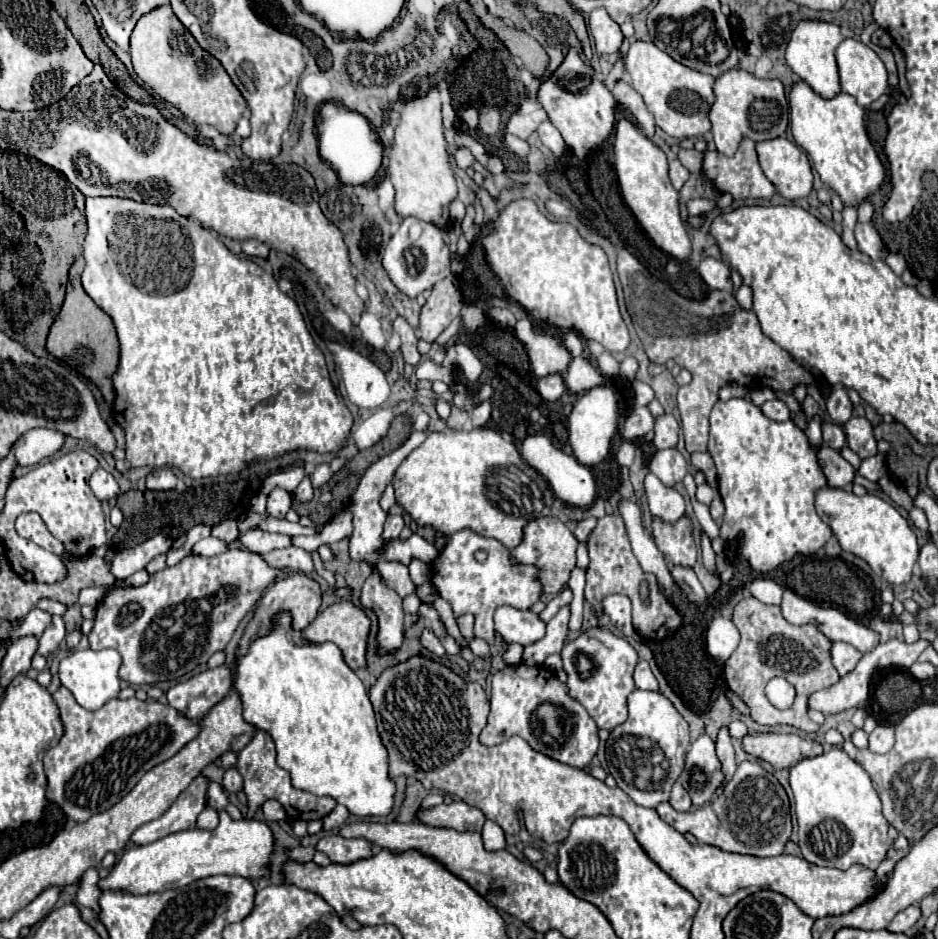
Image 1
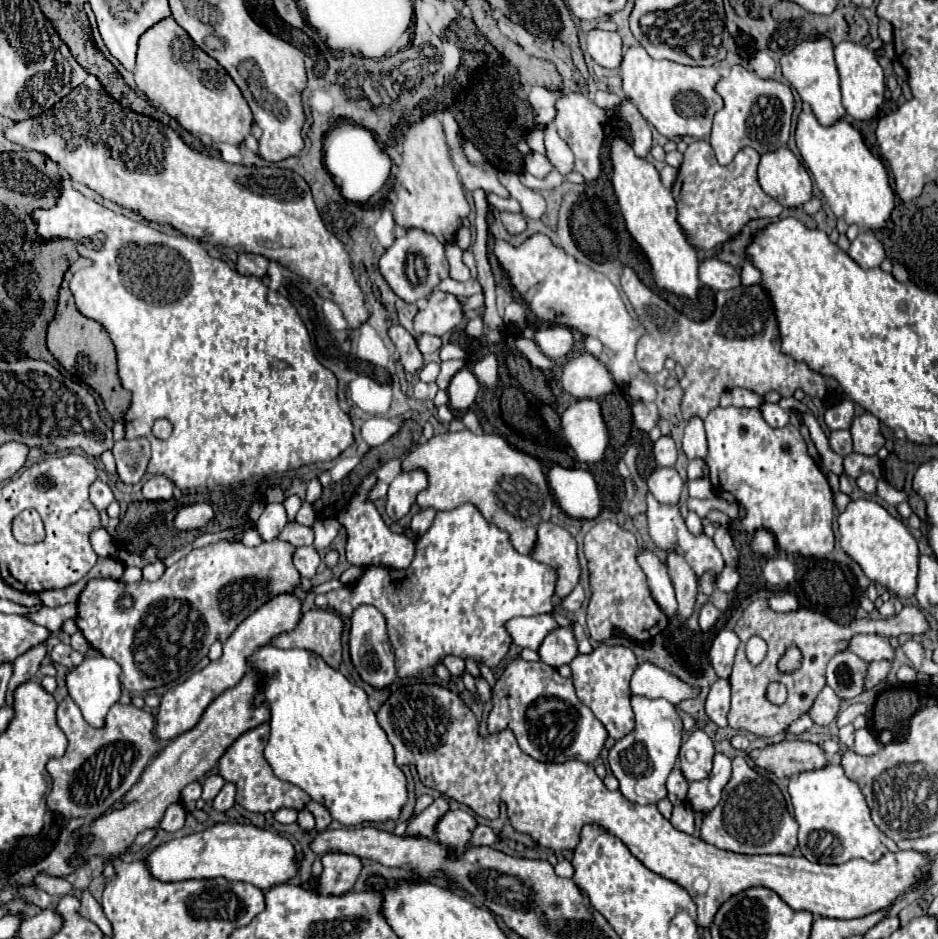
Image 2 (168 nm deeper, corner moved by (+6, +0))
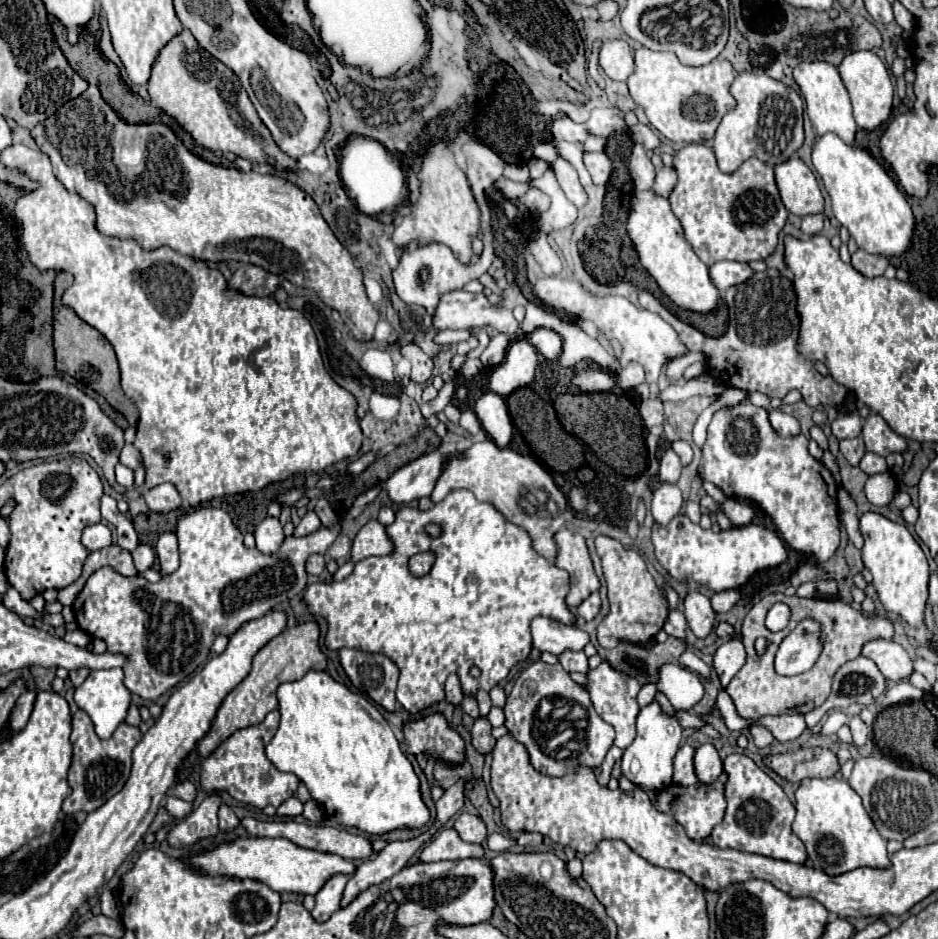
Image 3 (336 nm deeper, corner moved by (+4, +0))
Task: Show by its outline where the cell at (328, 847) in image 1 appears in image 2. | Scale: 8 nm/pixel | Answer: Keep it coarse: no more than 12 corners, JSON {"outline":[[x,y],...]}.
{"outline":[[326,853],[320,895],[348,893],[362,863],[356,855]]}

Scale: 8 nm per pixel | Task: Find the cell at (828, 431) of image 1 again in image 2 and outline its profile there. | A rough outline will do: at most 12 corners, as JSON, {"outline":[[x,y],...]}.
{"outline":[[832,431],[830,447],[846,457],[852,453],[850,431]]}

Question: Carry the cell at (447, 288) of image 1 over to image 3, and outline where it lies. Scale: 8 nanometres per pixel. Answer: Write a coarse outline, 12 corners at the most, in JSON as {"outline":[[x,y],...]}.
{"outline":[[450,291],[432,317],[436,329],[496,327],[516,333],[510,309],[482,293]]}

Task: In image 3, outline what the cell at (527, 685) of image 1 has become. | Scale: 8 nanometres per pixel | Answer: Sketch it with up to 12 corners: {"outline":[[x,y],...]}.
{"outline":[[536,661],[504,705],[534,769],[598,769],[614,727],[560,663]]}

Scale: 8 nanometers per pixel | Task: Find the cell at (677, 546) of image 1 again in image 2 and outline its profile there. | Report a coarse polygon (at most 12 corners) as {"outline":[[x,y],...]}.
{"outline":[[668,553],[668,571],[678,597],[678,615],[694,613],[696,575],[686,559]]}

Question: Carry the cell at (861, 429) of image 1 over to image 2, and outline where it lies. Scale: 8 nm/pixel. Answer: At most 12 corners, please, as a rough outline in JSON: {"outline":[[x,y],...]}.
{"outline":[[872,413],[854,417],[854,451],[876,455],[886,443]]}

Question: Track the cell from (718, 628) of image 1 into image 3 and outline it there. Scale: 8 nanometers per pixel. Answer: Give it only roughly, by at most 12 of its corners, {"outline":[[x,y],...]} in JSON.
{"outline":[[728,639],[714,653],[722,687],[742,669],[746,651]]}

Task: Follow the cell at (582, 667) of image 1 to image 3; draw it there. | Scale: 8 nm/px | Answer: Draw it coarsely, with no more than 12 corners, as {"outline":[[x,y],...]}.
{"outline":[[608,661],[588,669],[596,713],[616,729],[614,745],[636,737],[636,677]]}

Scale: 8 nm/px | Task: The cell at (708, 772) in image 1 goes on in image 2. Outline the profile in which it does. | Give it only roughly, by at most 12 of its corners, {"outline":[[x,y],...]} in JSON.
{"outline":[[692,731],[680,749],[680,769],[690,783],[708,777],[712,739]]}

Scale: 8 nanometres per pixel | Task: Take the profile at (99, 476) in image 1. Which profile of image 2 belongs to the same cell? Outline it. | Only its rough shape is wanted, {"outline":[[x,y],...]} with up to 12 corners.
{"outline":[[102,481],[92,483],[90,501],[98,511],[108,509],[114,493]]}

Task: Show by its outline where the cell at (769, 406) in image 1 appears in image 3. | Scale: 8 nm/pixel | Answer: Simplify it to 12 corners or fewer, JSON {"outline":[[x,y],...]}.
{"outline":[[770,411],[770,423],[782,437],[800,433],[798,421],[782,411]]}

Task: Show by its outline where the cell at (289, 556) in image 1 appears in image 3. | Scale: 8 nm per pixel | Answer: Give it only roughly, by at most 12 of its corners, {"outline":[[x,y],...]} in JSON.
{"outline":[[310,555],[306,561],[308,575],[324,571],[324,555]]}

